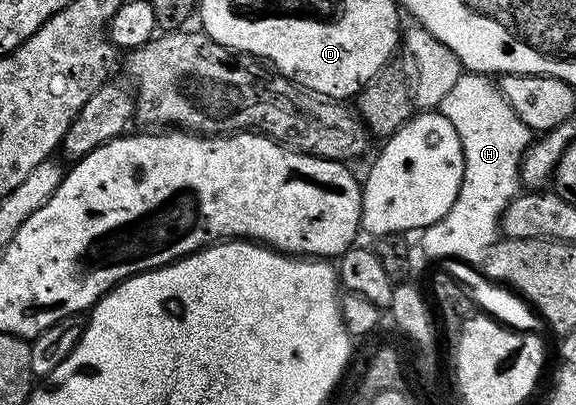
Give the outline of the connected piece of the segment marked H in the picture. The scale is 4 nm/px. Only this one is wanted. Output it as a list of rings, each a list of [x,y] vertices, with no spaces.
[[[461,72],[454,88],[450,88],[450,92],[446,92],[440,101],[438,113],[446,116],[446,120],[454,124],[454,132],[458,132],[464,157],[464,183],[458,188],[454,204],[450,204],[450,212],[446,212],[442,220],[423,227],[421,234],[424,235],[420,238],[420,246],[428,258],[461,258],[464,262],[479,263],[490,244],[501,237],[500,218],[521,189],[520,162],[534,141],[534,131],[510,106],[499,85],[491,77],[475,72]]]

